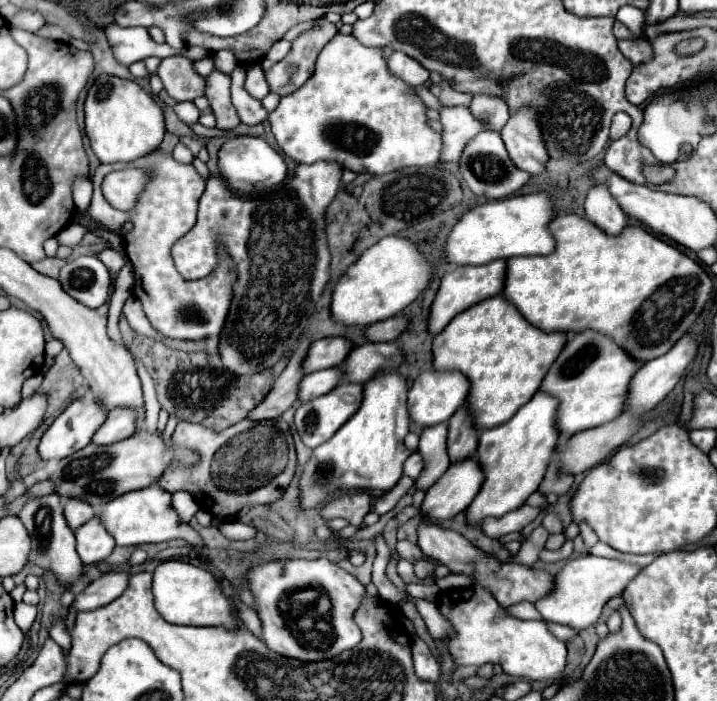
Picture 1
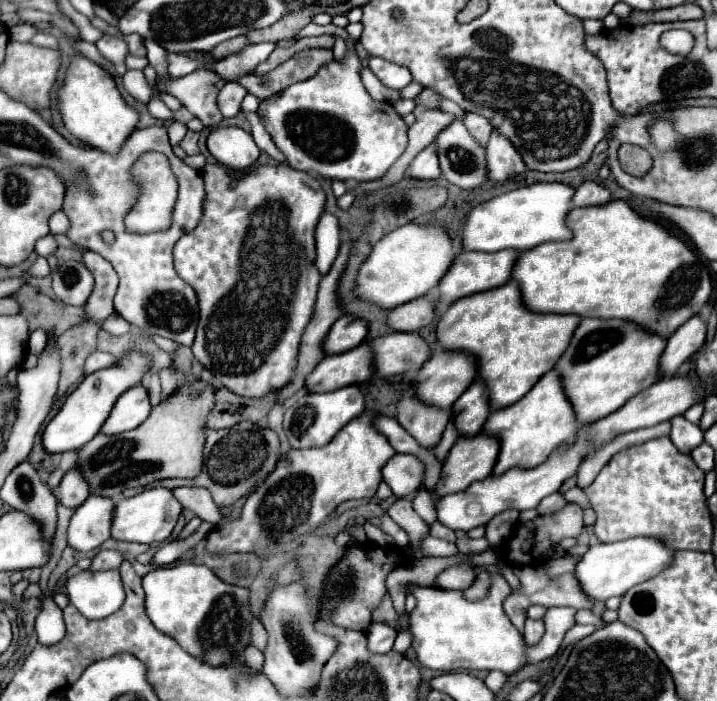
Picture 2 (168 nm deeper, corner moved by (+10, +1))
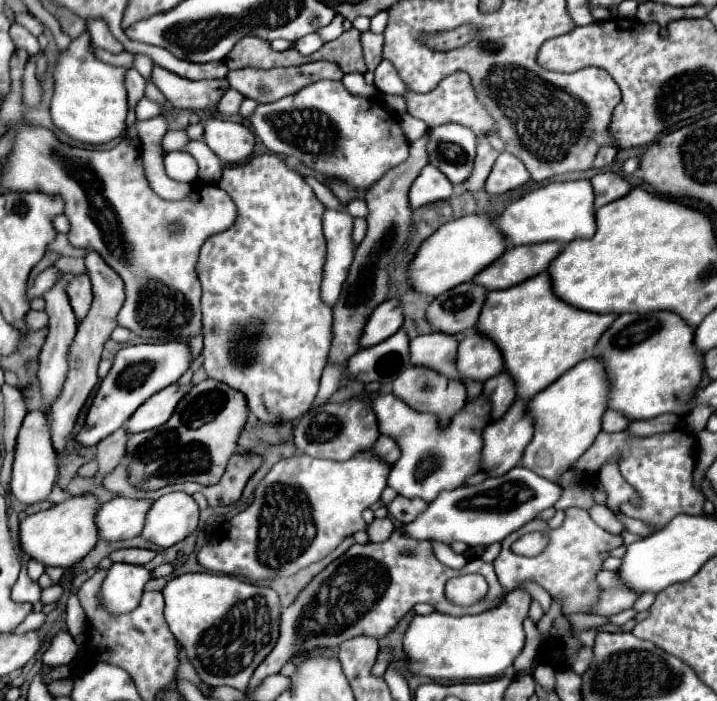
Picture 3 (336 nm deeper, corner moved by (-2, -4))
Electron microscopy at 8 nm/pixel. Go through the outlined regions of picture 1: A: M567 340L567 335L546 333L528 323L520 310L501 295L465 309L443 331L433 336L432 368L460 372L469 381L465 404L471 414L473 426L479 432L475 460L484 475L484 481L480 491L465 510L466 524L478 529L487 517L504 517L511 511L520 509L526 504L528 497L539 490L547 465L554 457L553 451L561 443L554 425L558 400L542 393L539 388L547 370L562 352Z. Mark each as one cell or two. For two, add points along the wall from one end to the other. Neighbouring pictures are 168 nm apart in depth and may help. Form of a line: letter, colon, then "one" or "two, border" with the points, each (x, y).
A: two, border (538, 389), (505, 422), (491, 429), (484, 429), (479, 432)

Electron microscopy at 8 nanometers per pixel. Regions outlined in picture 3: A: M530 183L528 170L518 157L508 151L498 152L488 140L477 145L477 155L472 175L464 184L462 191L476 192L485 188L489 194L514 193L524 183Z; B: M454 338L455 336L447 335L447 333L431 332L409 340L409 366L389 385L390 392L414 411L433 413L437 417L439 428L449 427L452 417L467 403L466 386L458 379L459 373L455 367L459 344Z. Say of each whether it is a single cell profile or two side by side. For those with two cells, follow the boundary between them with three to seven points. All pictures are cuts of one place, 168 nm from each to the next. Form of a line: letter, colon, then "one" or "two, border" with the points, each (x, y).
A: two, border (500, 153), (493, 162), (490, 172), (484, 181), (485, 187)
B: two, border (409, 366), (426, 366), (445, 376), (457, 379)

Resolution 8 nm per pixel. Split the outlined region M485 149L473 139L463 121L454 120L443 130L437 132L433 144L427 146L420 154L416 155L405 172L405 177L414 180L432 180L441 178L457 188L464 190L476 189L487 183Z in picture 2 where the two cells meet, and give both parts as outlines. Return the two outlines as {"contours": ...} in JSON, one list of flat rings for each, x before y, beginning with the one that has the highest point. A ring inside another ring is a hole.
{"contours":[[[454,120,443,130,437,132,433,145,439,159,441,177,448,183,464,190,476,189,487,183,485,149,473,139,463,121]],[[433,144,427,146,420,154,416,155,405,172,405,177,414,180,436,181,442,178,439,159]]]}

